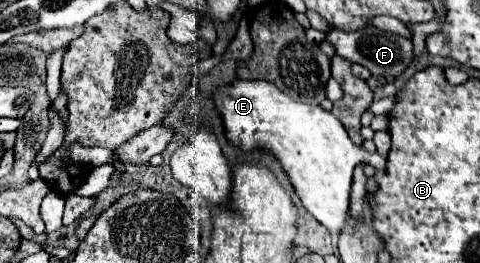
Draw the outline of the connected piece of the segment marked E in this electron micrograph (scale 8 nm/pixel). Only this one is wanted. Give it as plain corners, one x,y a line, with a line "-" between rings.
237,80
215,94
217,108
225,122
227,138
245,152
265,148
279,158
287,170
303,206
315,216
331,234
341,234
349,222
349,194
353,170
357,164
383,169
386,159
378,153
370,154
355,146
345,126
327,110
313,104
291,100
265,80

